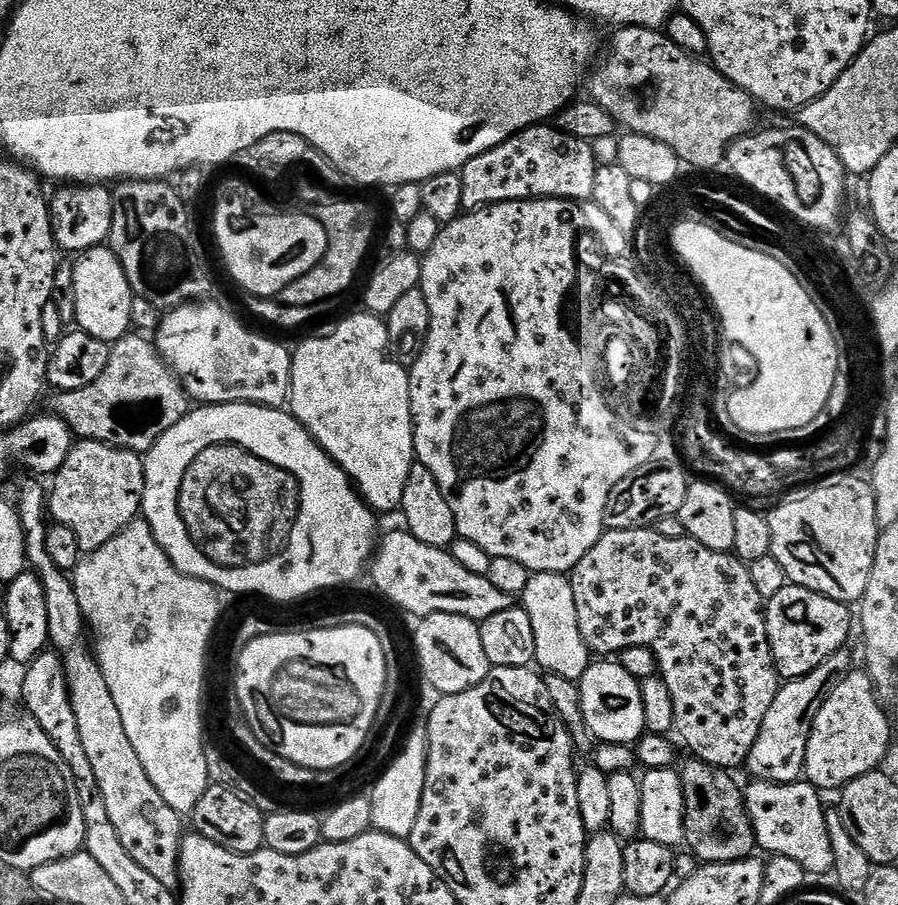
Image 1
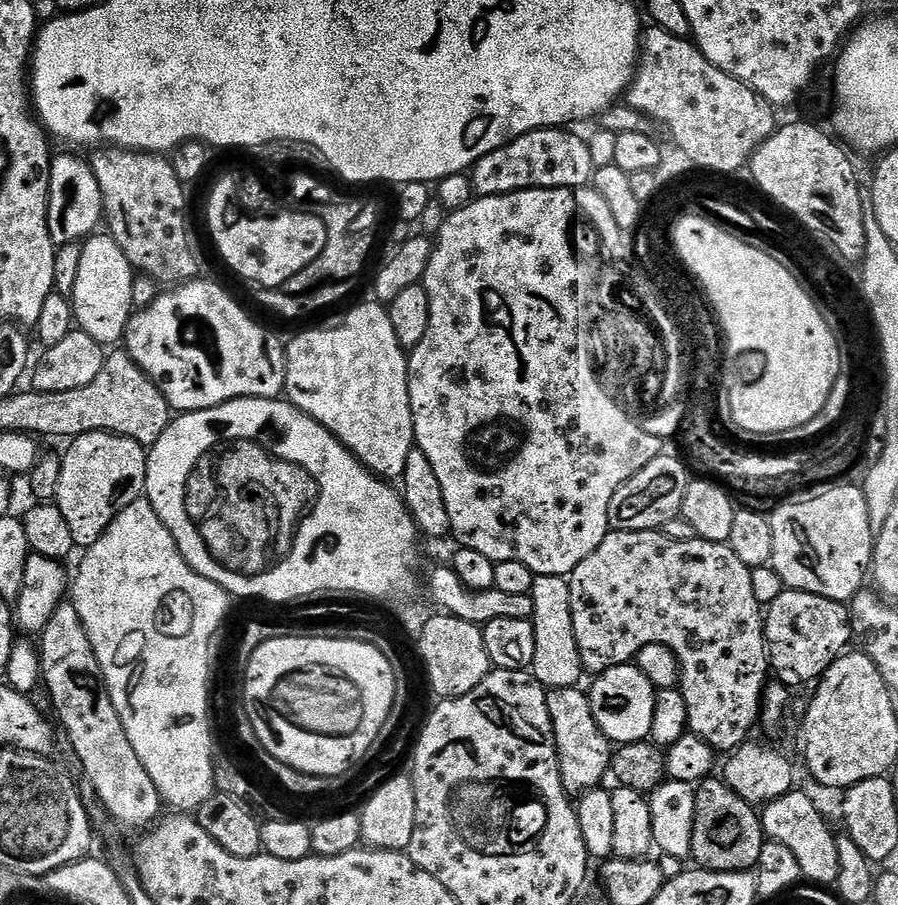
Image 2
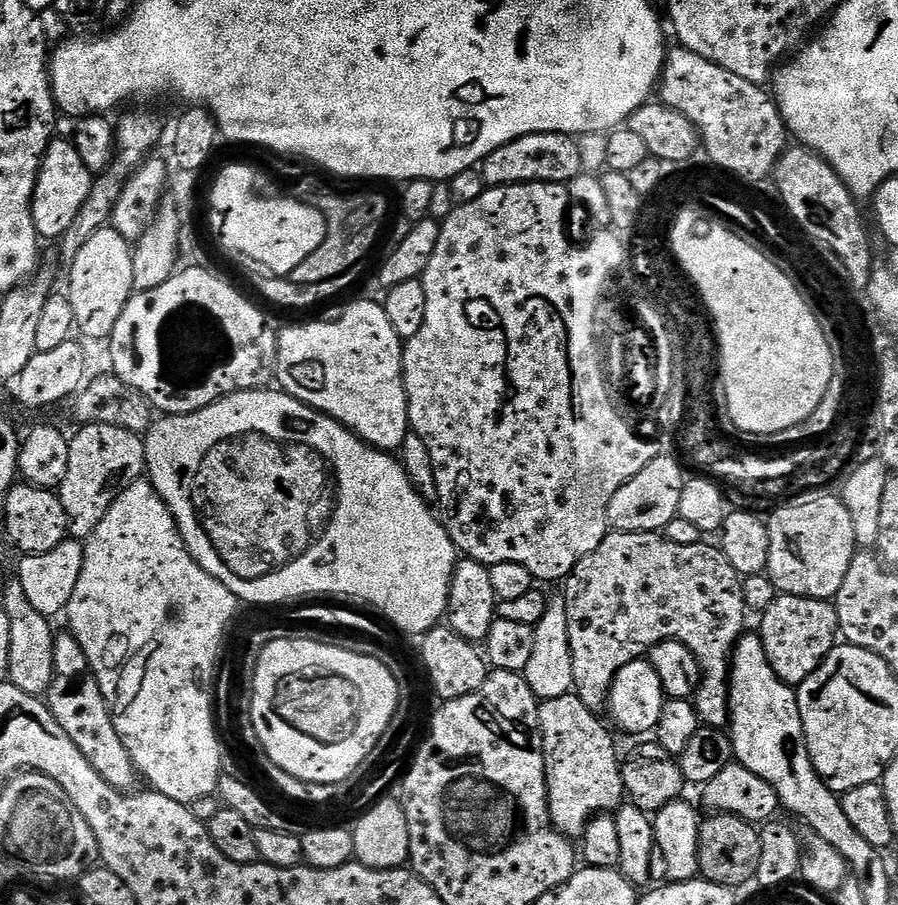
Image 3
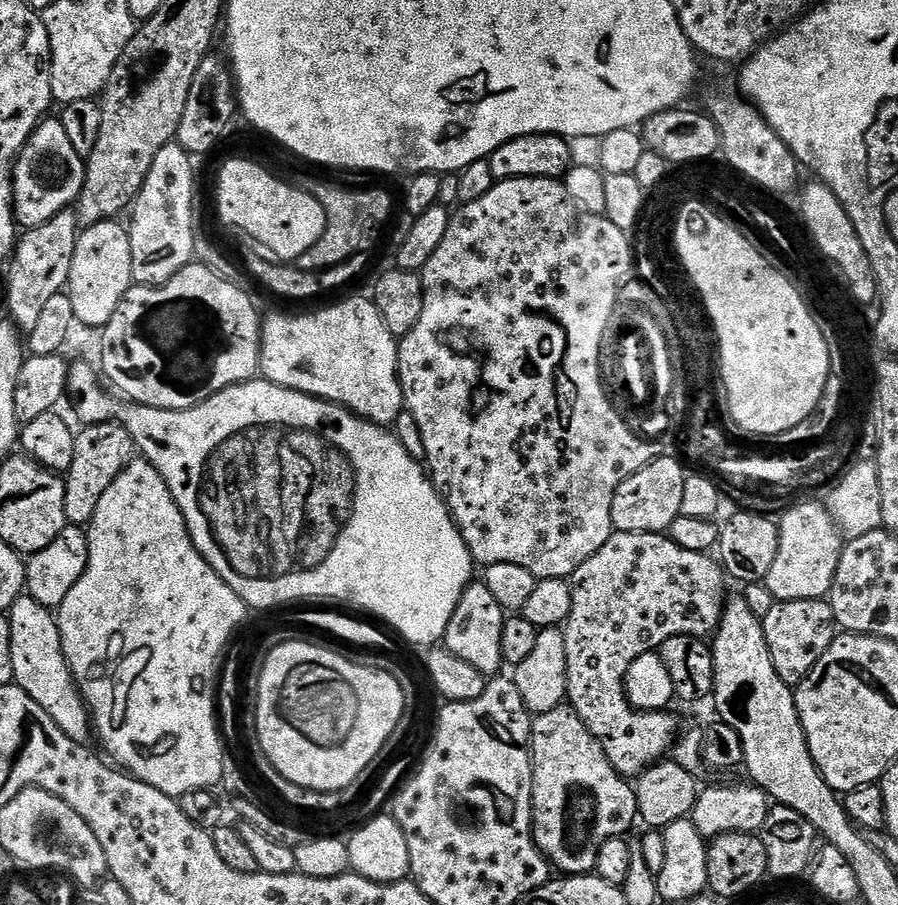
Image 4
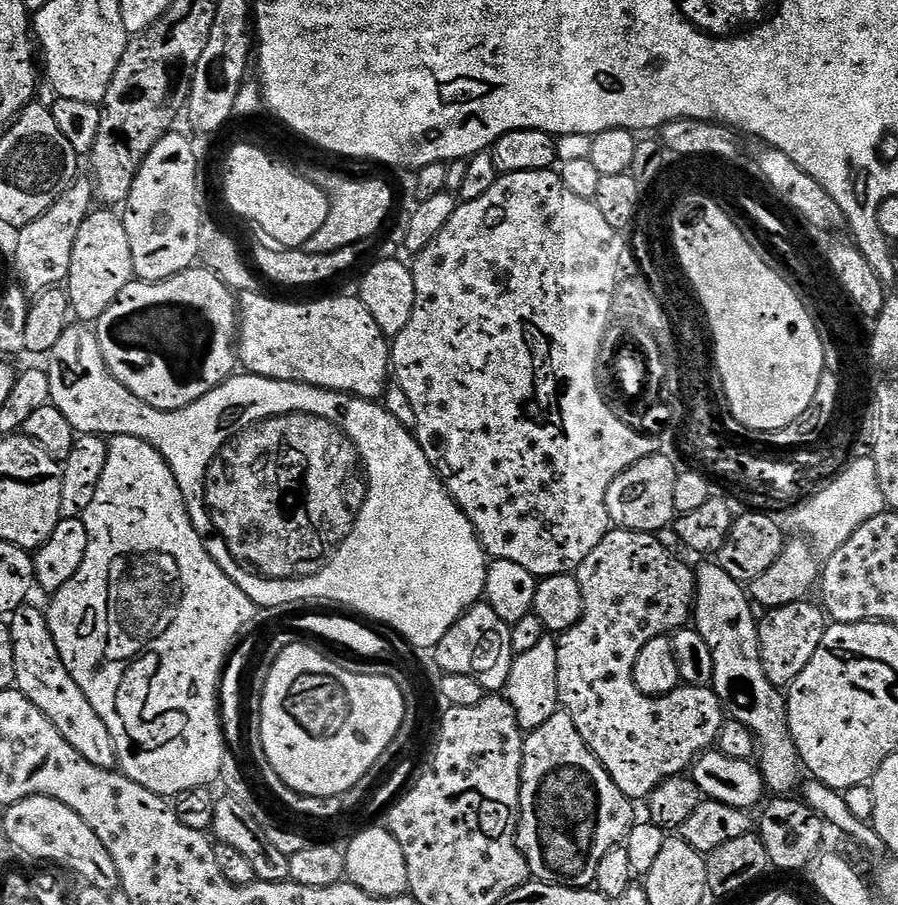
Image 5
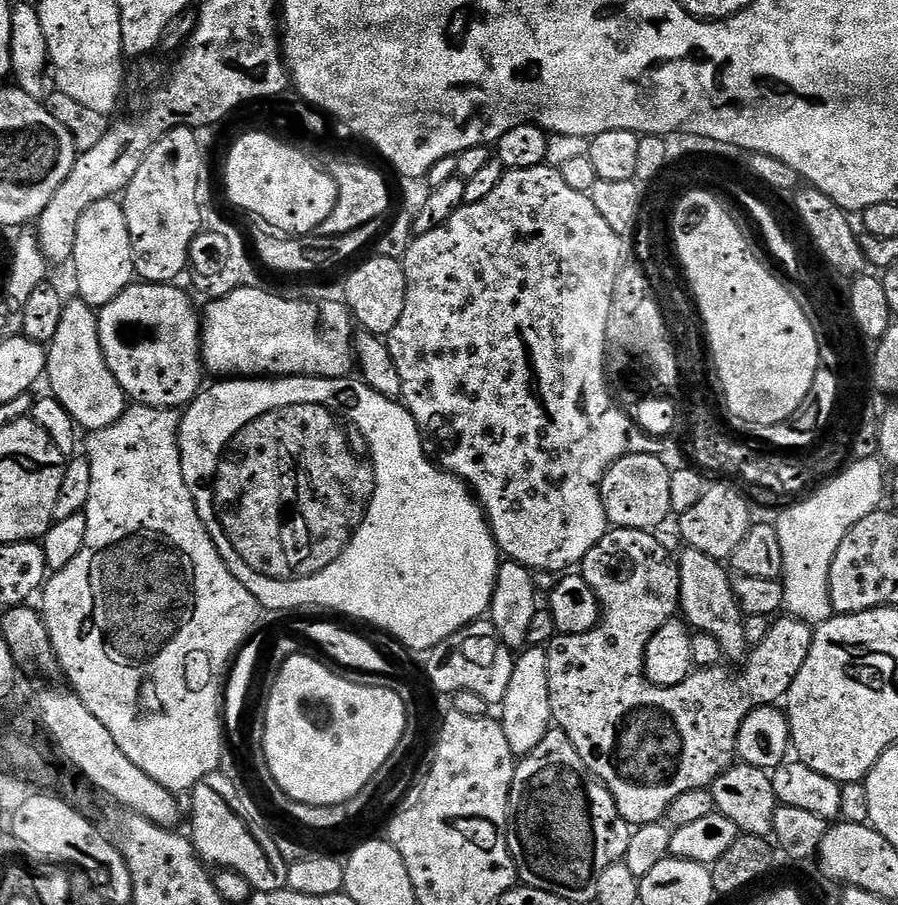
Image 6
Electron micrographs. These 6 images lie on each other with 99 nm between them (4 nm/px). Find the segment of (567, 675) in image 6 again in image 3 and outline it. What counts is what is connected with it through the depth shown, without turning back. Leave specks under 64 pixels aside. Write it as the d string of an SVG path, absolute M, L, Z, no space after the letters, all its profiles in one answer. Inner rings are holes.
M609 531L598 550L586 554L562 584L566 622L570 626L574 695L594 710L603 709L608 703L608 687L622 666L641 659L658 642L677 640L694 650L704 672L694 697L697 717L709 728L727 729L730 724L728 686L732 652L745 635L744 619L750 616L742 594L743 585L738 570L730 566L730 558L726 558L715 543L682 546L679 542L670 542L659 532ZM777 595L774 606L759 617L758 635L773 664L778 666L782 682L799 686L818 670L818 666L830 655L838 643L840 623L835 603L827 600L811 600L801 596Z

